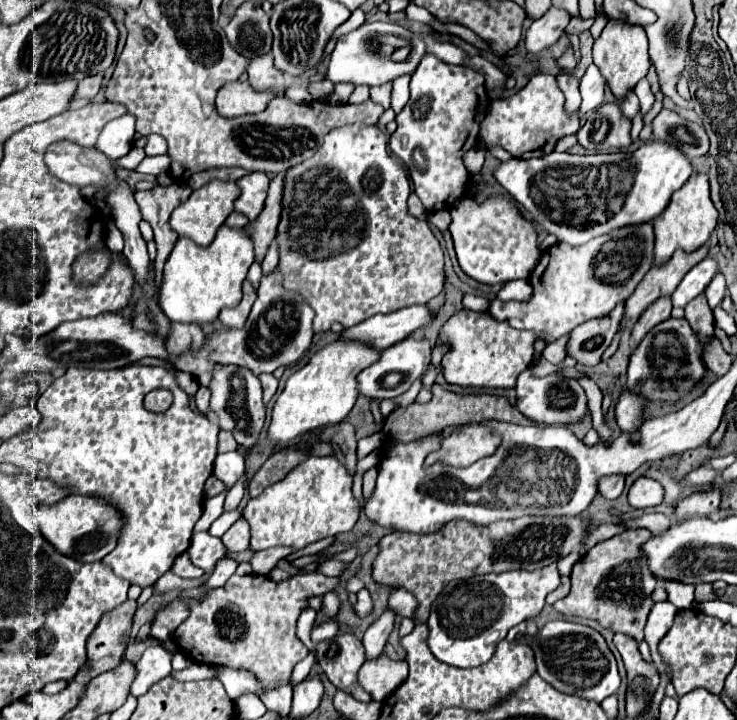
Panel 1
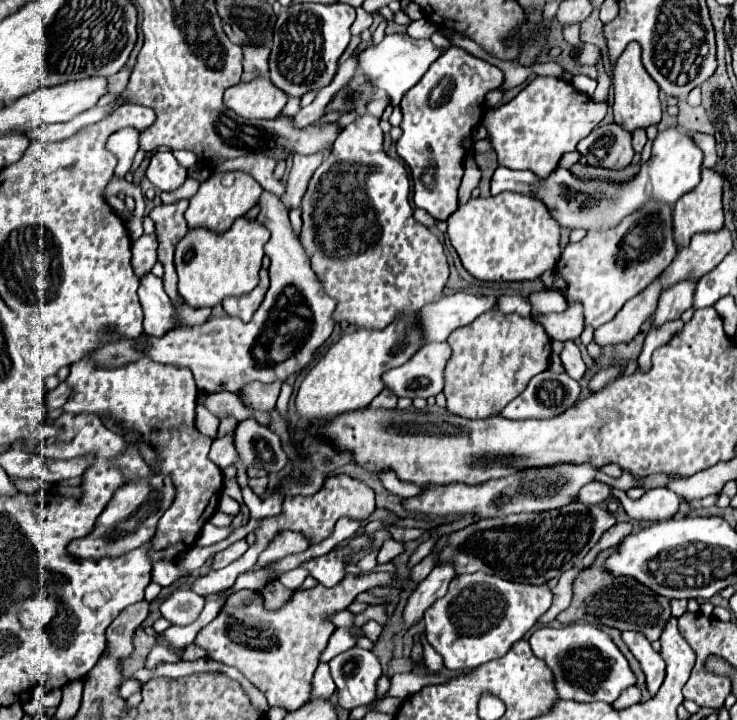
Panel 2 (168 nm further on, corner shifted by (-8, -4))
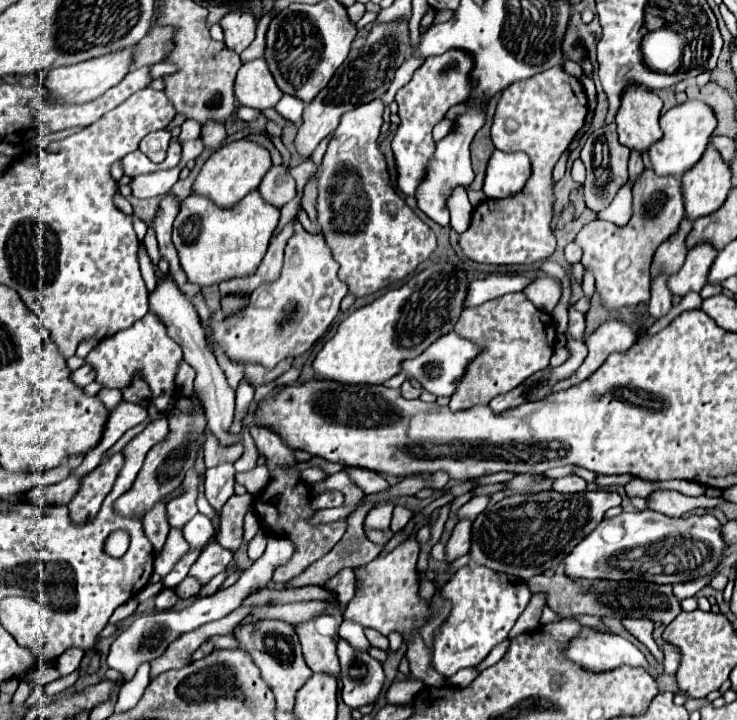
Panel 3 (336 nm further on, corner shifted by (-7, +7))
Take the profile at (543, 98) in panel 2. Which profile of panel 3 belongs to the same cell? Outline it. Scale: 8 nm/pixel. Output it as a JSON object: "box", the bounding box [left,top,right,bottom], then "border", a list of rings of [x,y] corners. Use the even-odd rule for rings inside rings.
{"box":[460,68,588,264],"border":[[[550,68],[532,76],[526,84],[512,84],[502,92],[490,132],[492,142],[502,152],[526,152],[532,160],[532,176],[522,194],[506,200],[484,200],[474,208],[470,228],[460,234],[460,246],[468,258],[484,264],[534,264],[554,252],[556,238],[550,230],[554,200],[552,170],[582,128],[586,112],[588,100],[582,84],[562,68]],[[508,118],[518,122],[514,132],[506,130]]]}

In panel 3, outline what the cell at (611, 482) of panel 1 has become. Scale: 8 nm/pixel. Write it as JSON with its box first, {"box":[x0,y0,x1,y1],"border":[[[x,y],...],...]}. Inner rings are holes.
{"box":[552,474,586,494],"border":[[[574,474],[570,476],[562,476],[562,478],[556,478],[552,482],[552,490],[556,492],[562,492],[562,494],[572,494],[572,492],[582,492],[586,488],[586,482]]]}

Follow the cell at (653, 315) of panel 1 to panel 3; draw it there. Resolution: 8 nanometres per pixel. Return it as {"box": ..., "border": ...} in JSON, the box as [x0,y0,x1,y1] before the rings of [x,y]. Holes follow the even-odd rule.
{"box":[668,242,718,296],"border":[[[708,242],[690,248],[684,266],[668,280],[672,294],[684,296],[686,292],[700,292],[702,286],[708,282],[708,270],[714,264],[716,256],[718,250],[714,250],[714,246]]]}

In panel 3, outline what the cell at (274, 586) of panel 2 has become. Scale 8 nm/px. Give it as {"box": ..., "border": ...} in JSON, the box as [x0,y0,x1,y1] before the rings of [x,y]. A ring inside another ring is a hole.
{"box":[150,608,252,680],"border":[[[238,608],[232,614],[228,614],[226,618],[218,620],[218,622],[210,622],[204,624],[202,628],[196,628],[194,632],[188,632],[186,636],[182,636],[182,640],[176,640],[174,646],[170,646],[160,658],[152,660],[150,664],[150,680],[154,680],[158,674],[162,674],[164,670],[170,668],[180,668],[184,664],[190,664],[190,656],[192,652],[204,644],[210,636],[216,634],[230,634],[230,630],[250,612],[252,608]]]}

